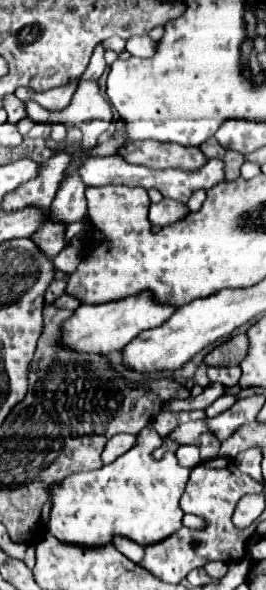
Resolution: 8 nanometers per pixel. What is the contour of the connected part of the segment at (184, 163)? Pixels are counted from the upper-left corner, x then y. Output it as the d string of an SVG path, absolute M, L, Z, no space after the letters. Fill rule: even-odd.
M145 140L141 144L127 144L117 150L117 156L130 164L147 166L153 170L177 168L183 172L193 172L207 162L205 154L197 146L157 144L153 140Z

